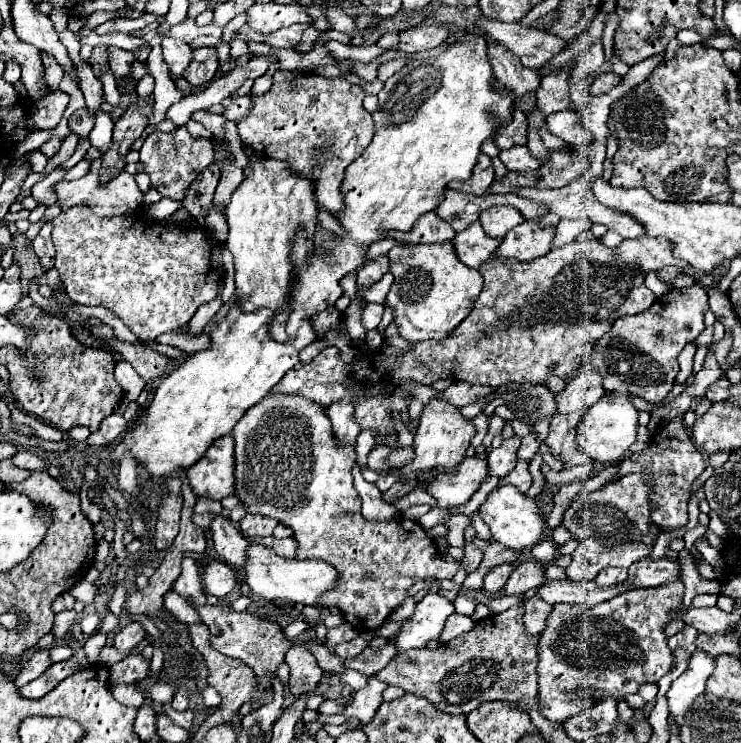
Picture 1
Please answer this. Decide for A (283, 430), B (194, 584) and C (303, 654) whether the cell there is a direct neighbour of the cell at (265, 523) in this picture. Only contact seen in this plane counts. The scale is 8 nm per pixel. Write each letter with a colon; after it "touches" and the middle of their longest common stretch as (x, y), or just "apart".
A: touches (264, 515)
B: apart
C: apart

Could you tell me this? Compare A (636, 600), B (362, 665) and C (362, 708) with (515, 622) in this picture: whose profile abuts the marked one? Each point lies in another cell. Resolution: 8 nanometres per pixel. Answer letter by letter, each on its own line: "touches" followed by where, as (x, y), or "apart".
A: touches (536, 666)
B: touches (386, 664)
C: touches (381, 681)

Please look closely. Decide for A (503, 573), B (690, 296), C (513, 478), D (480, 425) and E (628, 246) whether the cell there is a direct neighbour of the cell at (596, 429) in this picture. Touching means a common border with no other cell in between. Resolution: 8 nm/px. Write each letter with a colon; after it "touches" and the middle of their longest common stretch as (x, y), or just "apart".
A: apart
B: touches (618, 391)
C: apart
D: apart
E: apart

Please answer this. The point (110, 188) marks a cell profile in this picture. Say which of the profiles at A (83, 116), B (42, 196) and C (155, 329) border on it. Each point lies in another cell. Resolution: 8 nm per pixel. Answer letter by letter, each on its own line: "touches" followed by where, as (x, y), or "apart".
A: apart
B: touches (53, 189)
C: touches (99, 215)

